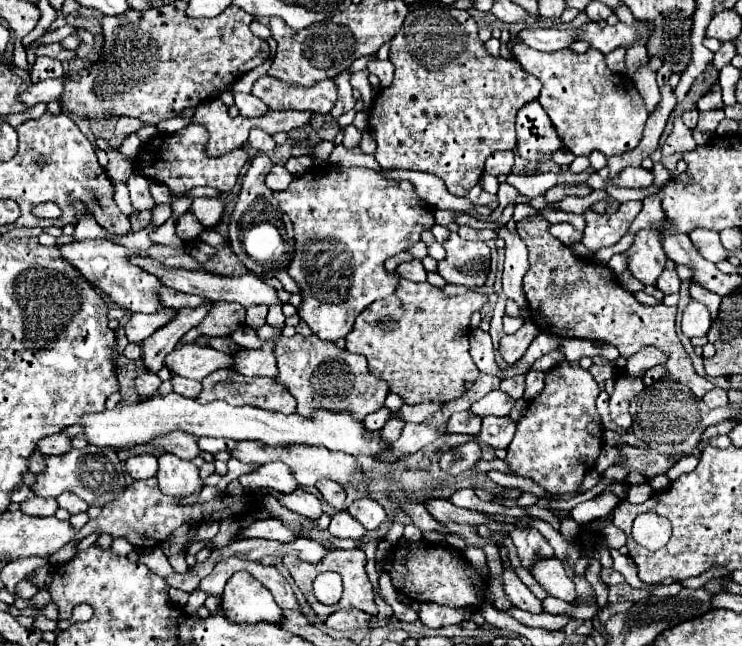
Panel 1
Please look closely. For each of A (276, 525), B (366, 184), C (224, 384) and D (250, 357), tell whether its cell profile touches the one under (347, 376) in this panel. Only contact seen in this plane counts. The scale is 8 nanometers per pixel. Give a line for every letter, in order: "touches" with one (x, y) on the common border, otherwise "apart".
A: apart
B: touches (323, 339)
C: touches (287, 390)
D: touches (275, 358)

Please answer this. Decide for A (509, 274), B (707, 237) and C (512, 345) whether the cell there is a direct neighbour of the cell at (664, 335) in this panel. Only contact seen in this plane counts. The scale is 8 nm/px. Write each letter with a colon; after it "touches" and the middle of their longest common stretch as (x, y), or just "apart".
A: touches (527, 269)
B: apart
C: touches (536, 325)

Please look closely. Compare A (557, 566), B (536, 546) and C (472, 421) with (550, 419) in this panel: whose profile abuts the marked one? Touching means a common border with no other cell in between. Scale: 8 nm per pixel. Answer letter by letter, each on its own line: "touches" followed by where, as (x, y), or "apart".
A: apart
B: apart
C: apart

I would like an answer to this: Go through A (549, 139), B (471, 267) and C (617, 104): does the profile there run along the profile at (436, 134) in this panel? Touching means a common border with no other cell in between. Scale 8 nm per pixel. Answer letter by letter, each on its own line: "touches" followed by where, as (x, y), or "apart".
A: touches (515, 121)
B: apart
C: touches (530, 75)

